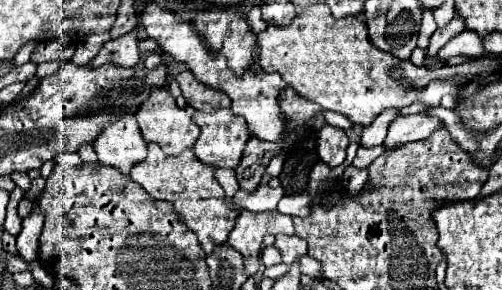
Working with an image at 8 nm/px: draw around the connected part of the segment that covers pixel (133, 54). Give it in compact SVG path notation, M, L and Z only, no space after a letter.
M129 32L117 40L109 40L103 44L99 54L91 60L91 66L101 66L107 62L113 62L121 68L133 68L139 62L139 48L137 48L137 36L135 32Z

